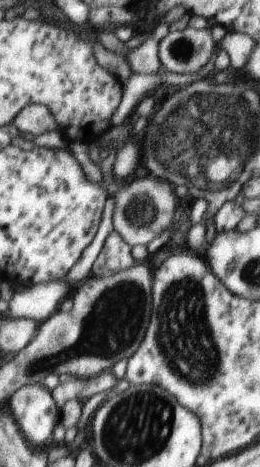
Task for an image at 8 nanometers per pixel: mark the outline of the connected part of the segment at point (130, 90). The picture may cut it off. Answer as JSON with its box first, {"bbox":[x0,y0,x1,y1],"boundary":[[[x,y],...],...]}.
{"bbox":[111,40,221,126],"boundary":[[[221,40],[214,43],[211,59],[203,65],[203,69],[201,69],[199,73],[193,73],[193,75],[183,73],[183,75],[179,75],[179,73],[171,73],[171,71],[166,71],[164,74],[142,74],[138,70],[133,73],[127,81],[122,81],[123,101],[121,101],[121,105],[117,107],[117,111],[115,111],[115,113],[111,116],[111,126],[117,126],[122,123],[126,117],[134,111],[135,106],[144,96],[155,90],[163,83],[183,87],[190,85],[195,81],[199,81],[199,79],[209,77],[209,75],[214,72],[214,61],[217,56],[217,51],[221,49],[220,46]]]}

